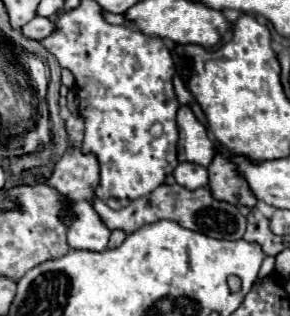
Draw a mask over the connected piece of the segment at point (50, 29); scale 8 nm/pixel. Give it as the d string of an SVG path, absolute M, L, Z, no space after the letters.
M35 17L21 31L23 31L23 35L27 35L31 39L41 41L43 37L49 37L51 33L55 33L57 25L51 19L47 19L47 17Z

